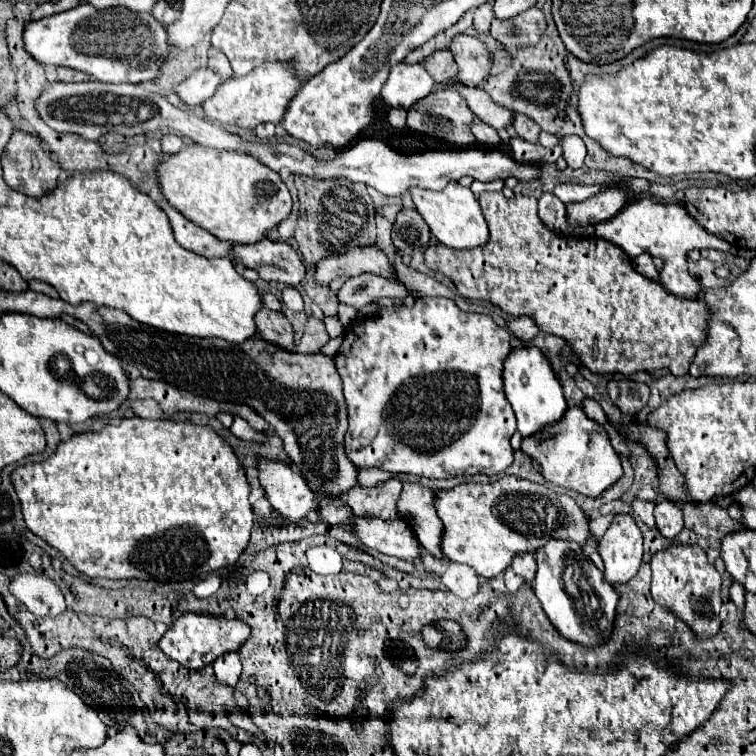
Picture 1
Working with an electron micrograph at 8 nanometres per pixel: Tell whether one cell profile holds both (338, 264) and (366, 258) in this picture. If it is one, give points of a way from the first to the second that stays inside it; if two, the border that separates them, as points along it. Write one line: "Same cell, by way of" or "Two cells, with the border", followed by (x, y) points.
Same cell, by way of (352, 263)

